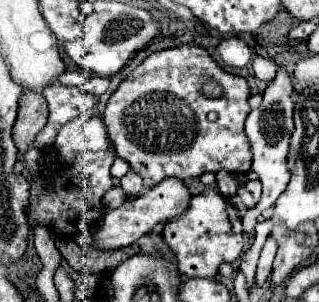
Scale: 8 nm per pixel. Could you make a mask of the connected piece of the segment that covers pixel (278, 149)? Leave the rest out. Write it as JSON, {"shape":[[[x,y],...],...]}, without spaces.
{"shape":[[[277,67],[277,75],[267,83],[263,91],[263,103],[259,105],[259,109],[251,111],[245,121],[245,135],[251,143],[251,153],[253,153],[251,171],[257,173],[259,181],[263,183],[263,195],[257,203],[257,213],[271,207],[289,183],[287,157],[289,157],[291,133],[295,129],[295,123],[293,123],[295,99],[293,97],[295,97],[295,87],[293,87],[291,75],[287,73],[285,67]]]}

